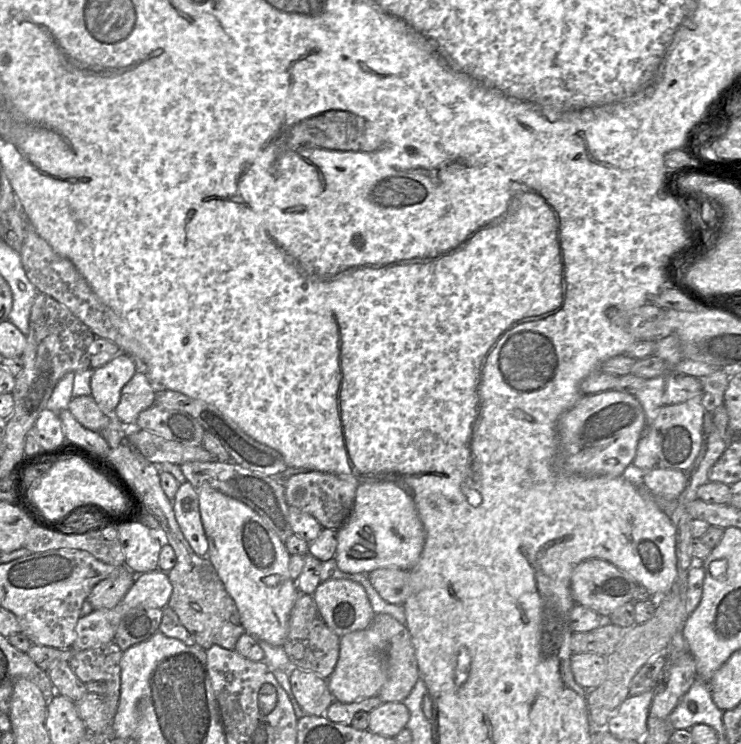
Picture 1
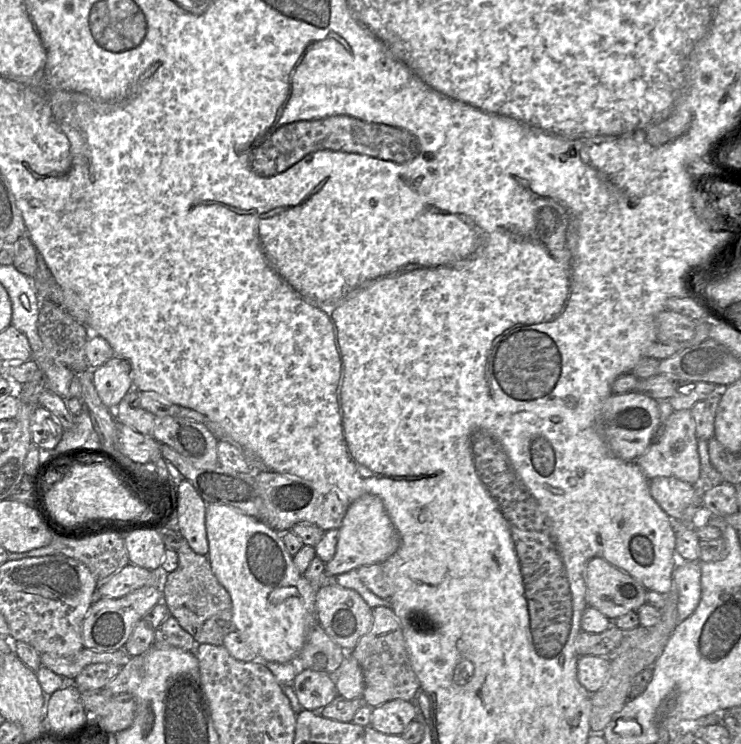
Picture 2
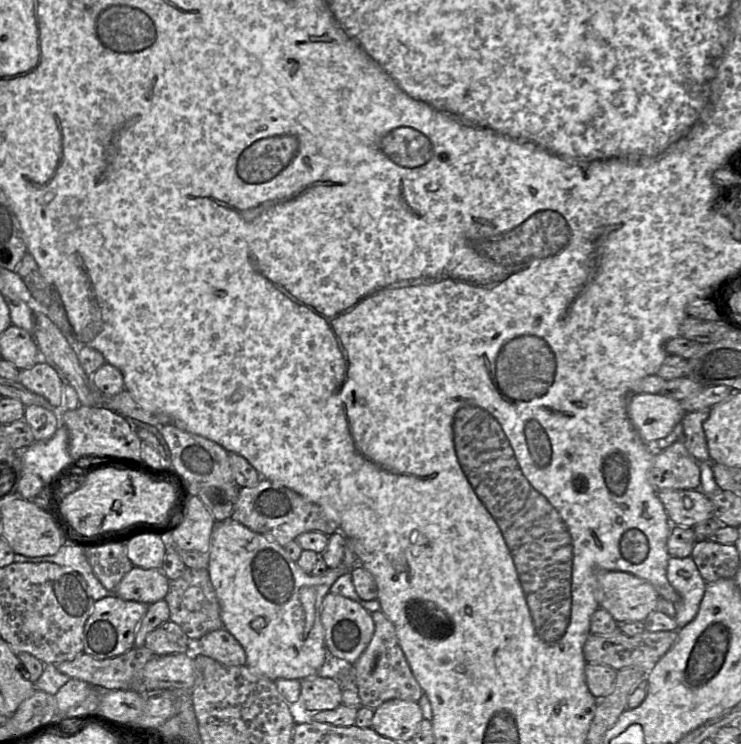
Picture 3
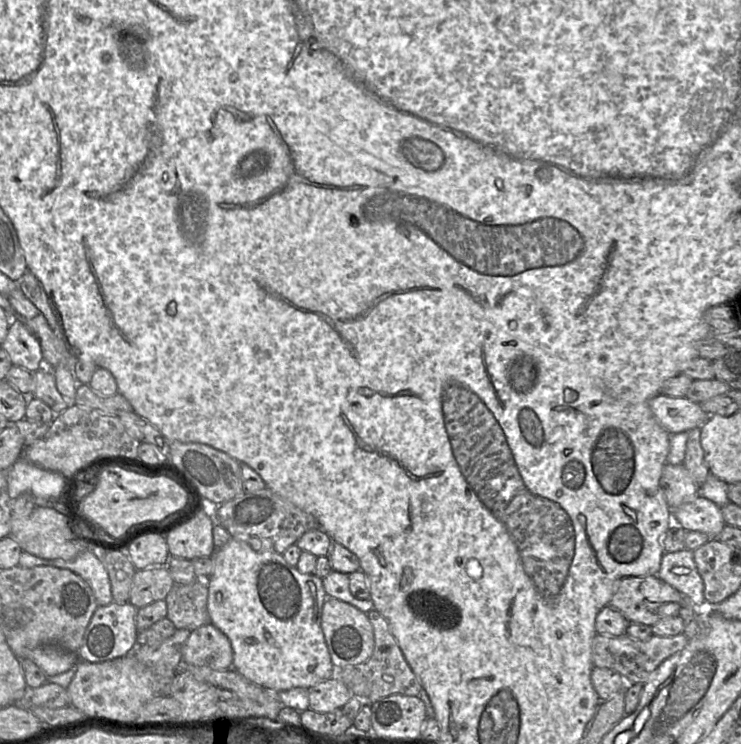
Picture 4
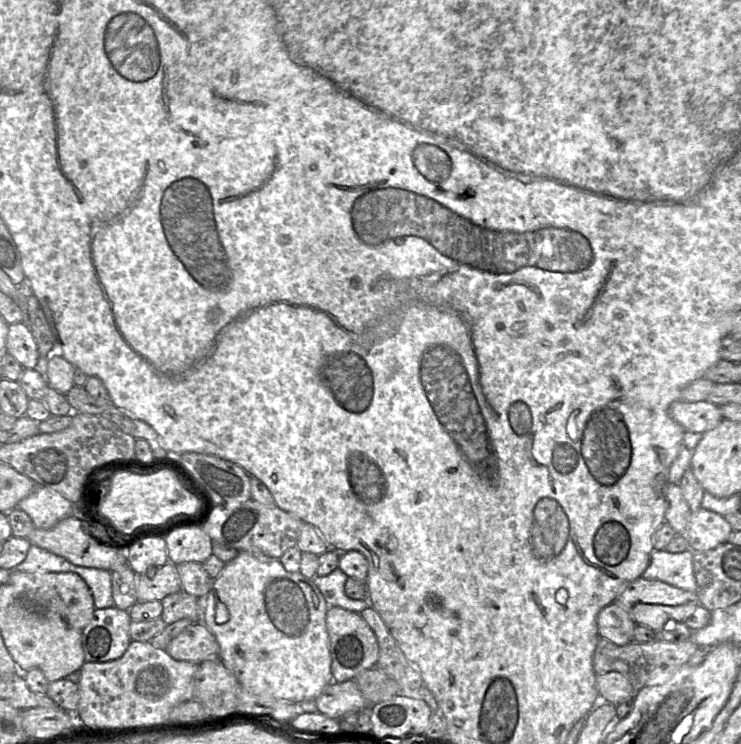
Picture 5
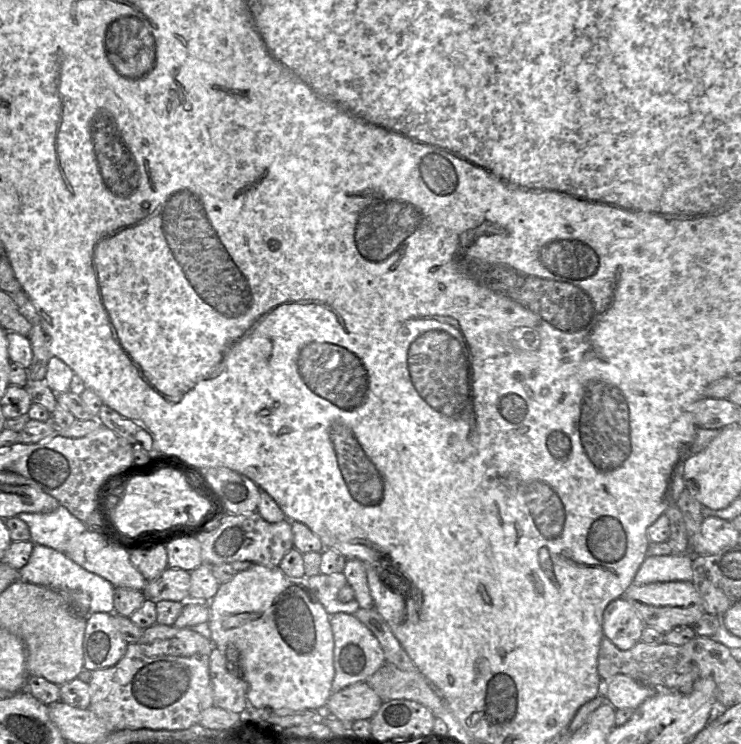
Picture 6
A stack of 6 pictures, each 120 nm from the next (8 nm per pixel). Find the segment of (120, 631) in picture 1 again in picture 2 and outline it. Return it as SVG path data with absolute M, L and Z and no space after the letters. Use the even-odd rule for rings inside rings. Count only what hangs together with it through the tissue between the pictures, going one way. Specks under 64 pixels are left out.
M162 601L155 605L135 626L123 650L130 656L145 654L154 645L154 634L159 625L169 616Z

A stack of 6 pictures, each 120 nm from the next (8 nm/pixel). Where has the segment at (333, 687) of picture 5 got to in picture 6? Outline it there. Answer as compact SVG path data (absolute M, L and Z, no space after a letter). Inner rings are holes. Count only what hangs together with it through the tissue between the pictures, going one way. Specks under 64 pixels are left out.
M358 682L330 695L326 707L340 721L370 720L383 704L382 699L367 684Z

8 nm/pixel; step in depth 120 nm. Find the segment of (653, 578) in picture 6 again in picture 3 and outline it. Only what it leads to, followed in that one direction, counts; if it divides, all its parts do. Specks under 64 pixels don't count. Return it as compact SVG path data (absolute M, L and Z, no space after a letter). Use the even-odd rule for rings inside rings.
M691 556L670 557L666 570L669 584L679 594L680 600L674 604L674 617L678 628L691 622L699 609L706 583L700 575Z

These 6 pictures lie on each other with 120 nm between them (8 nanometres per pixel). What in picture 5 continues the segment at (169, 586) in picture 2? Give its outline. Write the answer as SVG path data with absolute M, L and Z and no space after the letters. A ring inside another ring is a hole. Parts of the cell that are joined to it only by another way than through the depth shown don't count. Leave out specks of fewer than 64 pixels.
M180 590L161 600L163 607L160 618L167 624L180 619L189 618L194 622L200 621L200 606L198 598Z

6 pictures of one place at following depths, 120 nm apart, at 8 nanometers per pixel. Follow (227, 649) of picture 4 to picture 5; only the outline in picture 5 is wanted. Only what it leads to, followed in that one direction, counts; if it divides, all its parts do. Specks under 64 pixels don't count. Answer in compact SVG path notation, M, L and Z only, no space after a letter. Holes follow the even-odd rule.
M196 621L185 628L170 641L165 650L175 660L194 664L219 659L216 638L201 621Z

